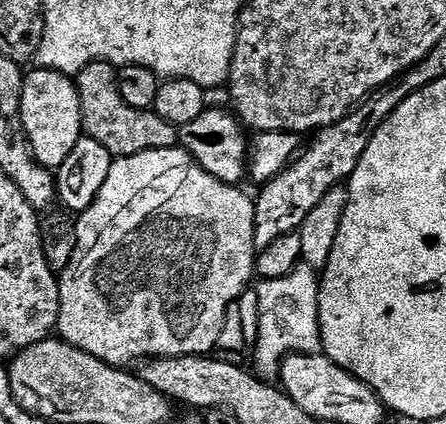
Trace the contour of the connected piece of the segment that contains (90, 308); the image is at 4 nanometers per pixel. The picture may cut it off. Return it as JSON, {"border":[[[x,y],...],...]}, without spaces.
{"border":[[[173,146],[163,150],[140,152],[136,156],[127,158],[114,158],[108,168],[108,180],[104,180],[104,188],[100,188],[94,203],[77,215],[76,221],[78,224],[76,252],[72,252],[72,260],[68,268],[61,271],[58,278],[60,312],[56,330],[63,342],[96,356],[110,366],[119,368],[129,367],[131,365],[129,362],[134,362],[137,358],[153,360],[193,354],[206,356],[217,347],[228,308],[237,298],[247,293],[246,285],[249,284],[250,278],[255,277],[254,198],[251,195],[246,195],[238,186],[229,186],[216,180],[216,176],[200,168],[200,164],[187,150]]]}

